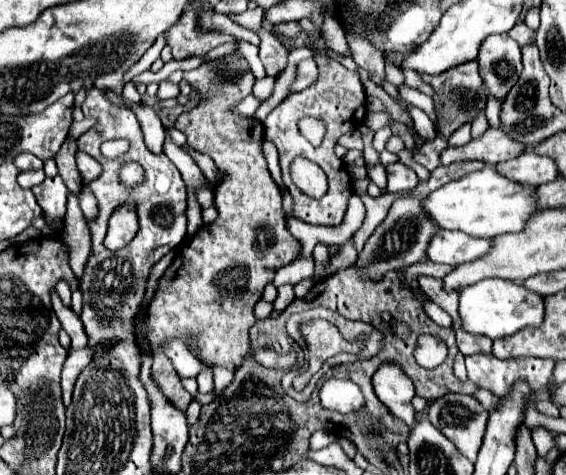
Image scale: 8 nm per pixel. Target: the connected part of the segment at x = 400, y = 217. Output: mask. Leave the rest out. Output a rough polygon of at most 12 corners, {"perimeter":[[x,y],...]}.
{"perimeter":[[487,164],[437,166],[411,196],[395,200],[355,264],[367,278],[419,262],[437,224],[429,192]]}

